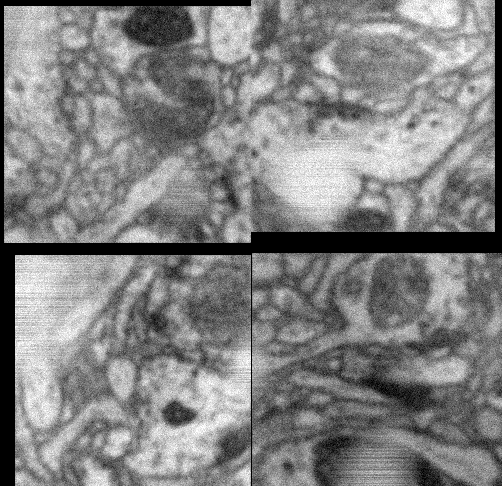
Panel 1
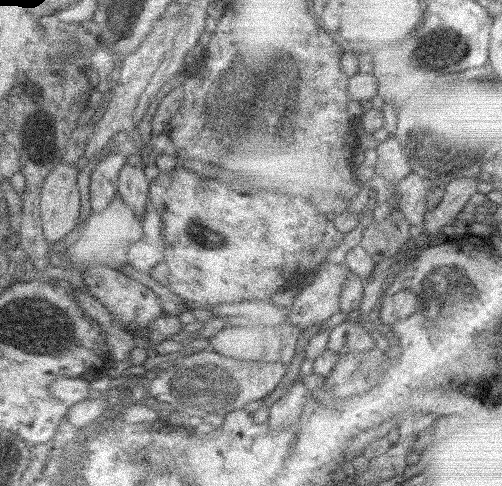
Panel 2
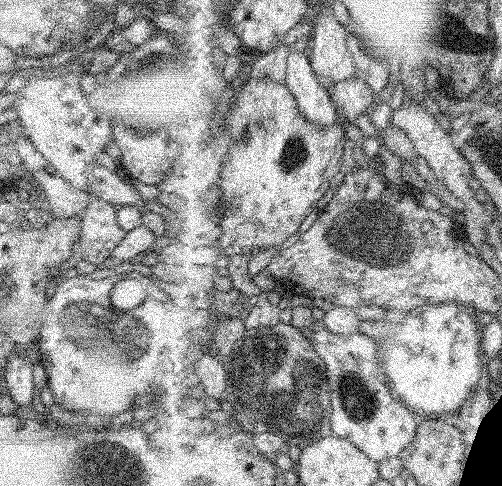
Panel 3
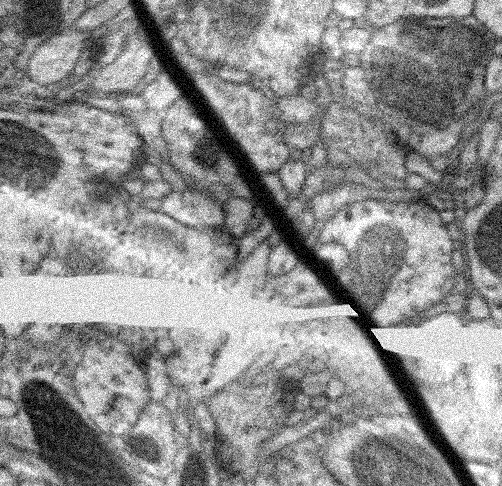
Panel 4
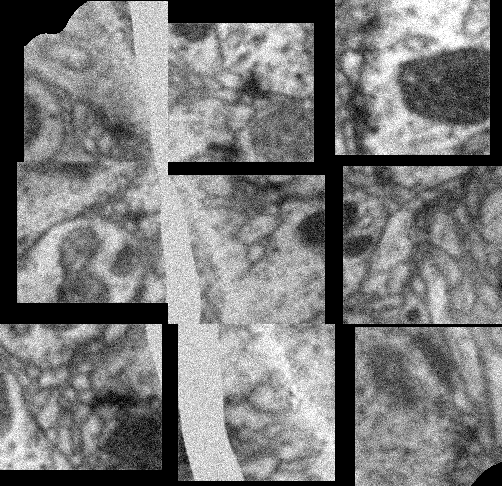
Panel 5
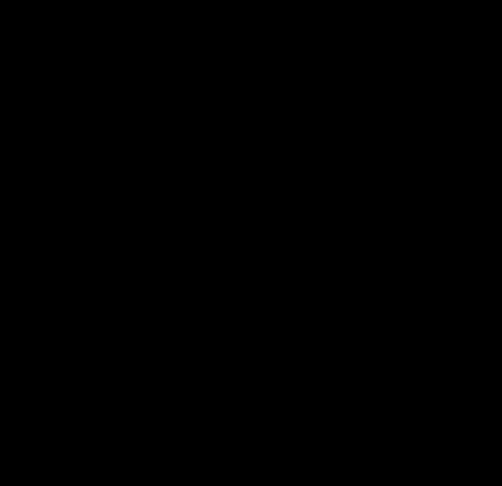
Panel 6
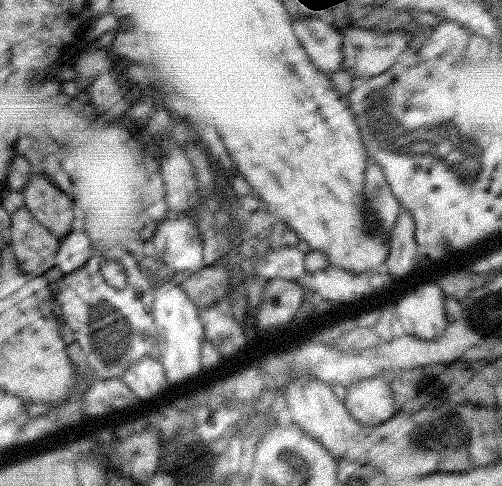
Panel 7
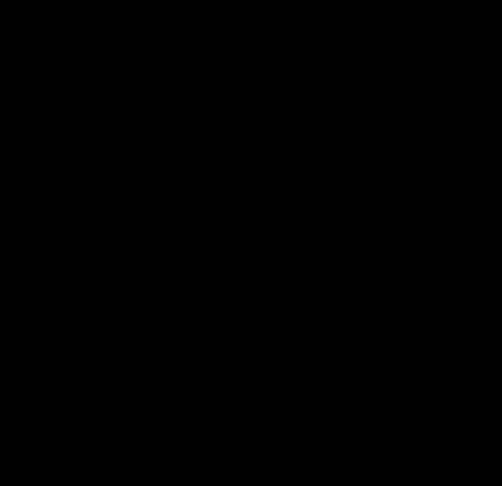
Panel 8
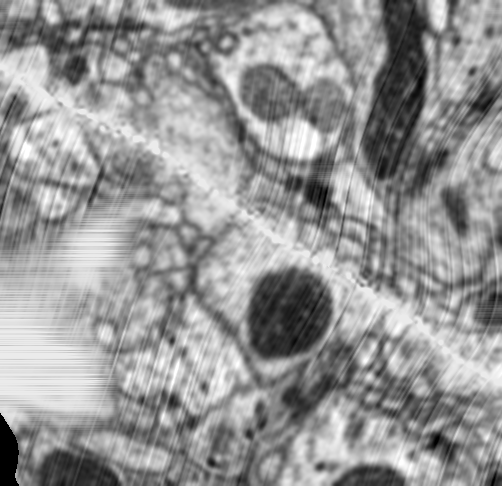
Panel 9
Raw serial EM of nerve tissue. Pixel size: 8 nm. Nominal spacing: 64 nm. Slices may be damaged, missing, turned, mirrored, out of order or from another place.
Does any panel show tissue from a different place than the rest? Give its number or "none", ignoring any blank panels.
7

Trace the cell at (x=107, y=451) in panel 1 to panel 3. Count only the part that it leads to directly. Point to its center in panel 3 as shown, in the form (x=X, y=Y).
(x=298, y=79)

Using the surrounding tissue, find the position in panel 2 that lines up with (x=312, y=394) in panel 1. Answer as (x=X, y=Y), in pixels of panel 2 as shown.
(x=411, y=422)

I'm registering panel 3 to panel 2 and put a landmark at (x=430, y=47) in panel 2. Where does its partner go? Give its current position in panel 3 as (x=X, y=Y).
(x=363, y=392)

